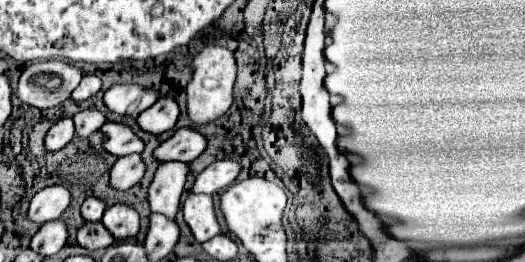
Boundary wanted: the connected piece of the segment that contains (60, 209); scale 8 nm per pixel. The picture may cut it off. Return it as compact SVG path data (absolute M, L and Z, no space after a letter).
M53 184L39 190L29 206L29 218L35 224L45 224L49 220L59 218L71 202L71 190L65 184Z

